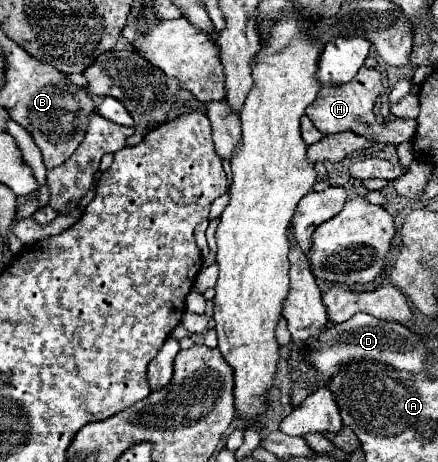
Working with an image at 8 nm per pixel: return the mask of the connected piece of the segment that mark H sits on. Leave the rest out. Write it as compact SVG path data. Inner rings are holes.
M361 68L355 76L355 80L351 80L351 84L343 84L343 88L321 88L315 102L305 110L305 114L309 116L309 120L315 124L315 128L323 134L323 136L331 136L331 134L339 134L339 132L353 132L359 136L365 136L367 140L377 142L377 136L373 132L373 128L377 126L375 114L373 114L373 106L377 96L383 90L383 80L379 70L375 68Z

